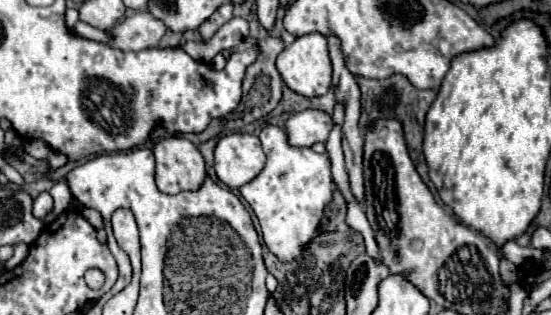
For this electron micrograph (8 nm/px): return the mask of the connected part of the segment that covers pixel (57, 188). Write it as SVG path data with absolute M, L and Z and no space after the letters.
M66 180L56 182L52 186L52 190L50 190L50 196L54 198L54 210L44 218L46 224L54 222L54 218L58 218L58 214L62 214L62 212L68 210L68 204L70 204L70 188L68 188Z

